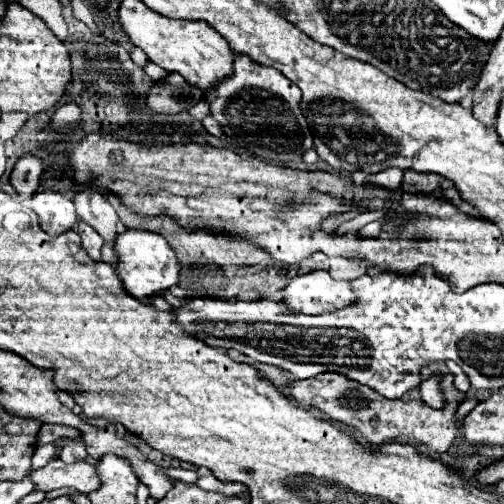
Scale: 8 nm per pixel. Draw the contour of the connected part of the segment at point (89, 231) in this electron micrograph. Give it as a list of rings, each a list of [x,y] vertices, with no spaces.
[[[79,222],[79,226],[77,226],[77,234],[81,236],[81,240],[83,240],[83,248],[87,250],[87,254],[91,256],[91,260],[101,262],[101,246],[105,244],[105,242],[101,240],[101,236],[99,236],[89,224],[85,224],[85,222]]]

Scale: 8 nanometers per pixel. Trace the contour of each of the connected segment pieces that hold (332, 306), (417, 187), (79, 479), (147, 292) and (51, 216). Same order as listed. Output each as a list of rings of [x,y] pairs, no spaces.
[[[315,270],[303,276],[291,278],[285,288],[285,302],[289,308],[305,314],[333,312],[351,304],[357,304],[357,296],[349,282],[339,282],[325,270]]]
[[[405,170],[405,176],[403,176],[405,192],[435,192],[441,188],[447,190],[451,186],[453,186],[453,182],[449,182],[437,174],[423,174],[423,172],[415,172],[415,170]]]
[[[51,460],[45,468],[31,472],[29,476],[41,492],[51,492],[55,488],[75,488],[89,494],[101,486],[97,470],[87,462],[65,464],[63,460]]]
[[[127,230],[125,234],[117,236],[117,242],[113,248],[119,254],[117,274],[121,276],[129,294],[135,296],[137,300],[147,302],[151,296],[163,294],[171,286],[179,284],[181,264],[163,236],[157,236],[157,234],[145,232],[145,230]]]
[[[45,190],[35,194],[35,214],[39,216],[39,224],[47,234],[57,236],[59,232],[73,230],[77,224],[77,212],[71,194],[61,194],[53,190]]]

